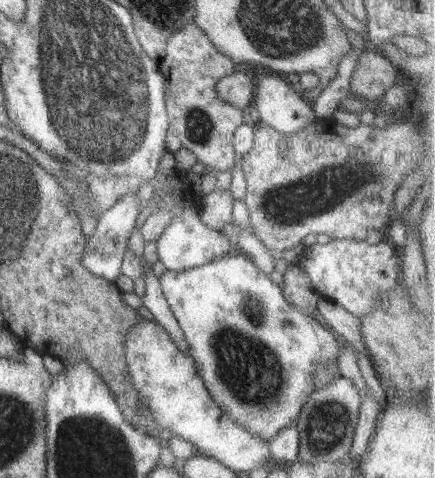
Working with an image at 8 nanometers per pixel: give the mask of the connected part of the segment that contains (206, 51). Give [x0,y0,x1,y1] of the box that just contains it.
[159,24,249,171]

